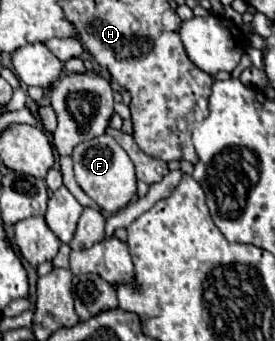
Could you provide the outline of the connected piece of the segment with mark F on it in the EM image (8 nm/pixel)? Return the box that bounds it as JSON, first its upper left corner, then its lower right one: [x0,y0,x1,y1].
[74,134,136,214]

